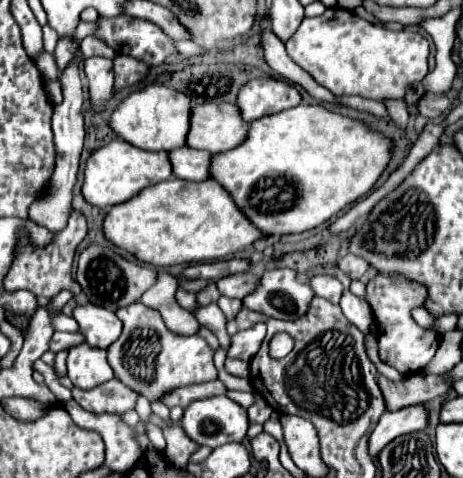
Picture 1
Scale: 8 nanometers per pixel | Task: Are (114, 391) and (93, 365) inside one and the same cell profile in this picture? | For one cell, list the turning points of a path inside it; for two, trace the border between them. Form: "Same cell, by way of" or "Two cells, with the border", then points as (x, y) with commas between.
Two cells, with the border (74, 387), (80, 388), (81, 390), (90, 390), (116, 377)

